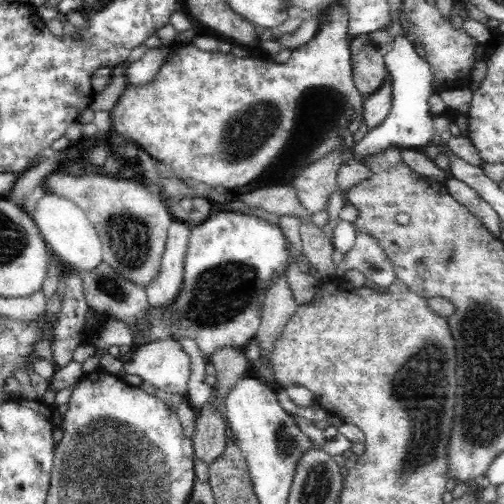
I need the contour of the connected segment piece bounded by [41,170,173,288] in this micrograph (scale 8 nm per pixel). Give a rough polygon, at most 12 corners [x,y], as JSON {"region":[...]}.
{"region":[[58,170],[41,184],[84,211],[103,262],[144,286],[173,214],[147,182]]}

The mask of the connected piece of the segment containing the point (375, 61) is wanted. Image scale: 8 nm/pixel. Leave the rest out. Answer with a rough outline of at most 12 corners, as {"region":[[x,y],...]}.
{"region":[[368,34],[349,41],[353,82],[368,98],[387,78],[386,60]]}

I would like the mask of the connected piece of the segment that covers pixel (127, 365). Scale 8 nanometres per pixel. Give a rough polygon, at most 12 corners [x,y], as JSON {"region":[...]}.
{"region":[[180,342],[136,346],[116,377],[137,374],[166,397],[186,396]]}

